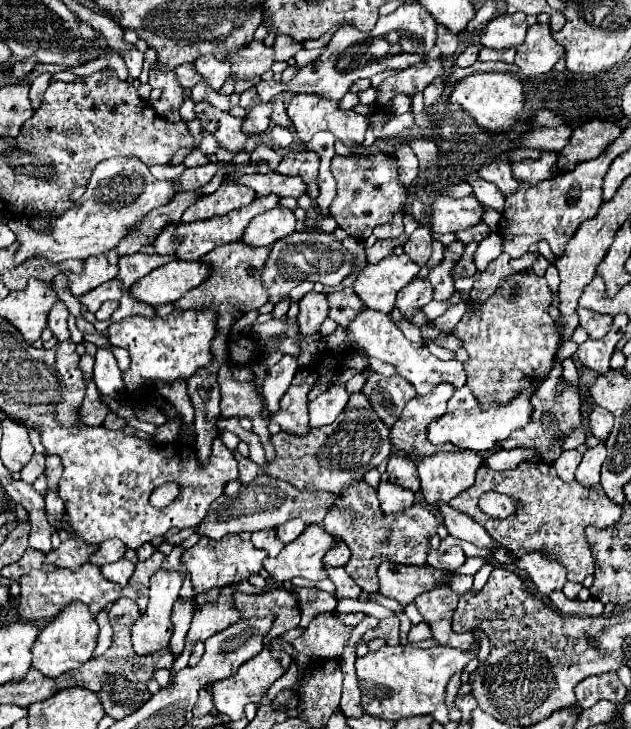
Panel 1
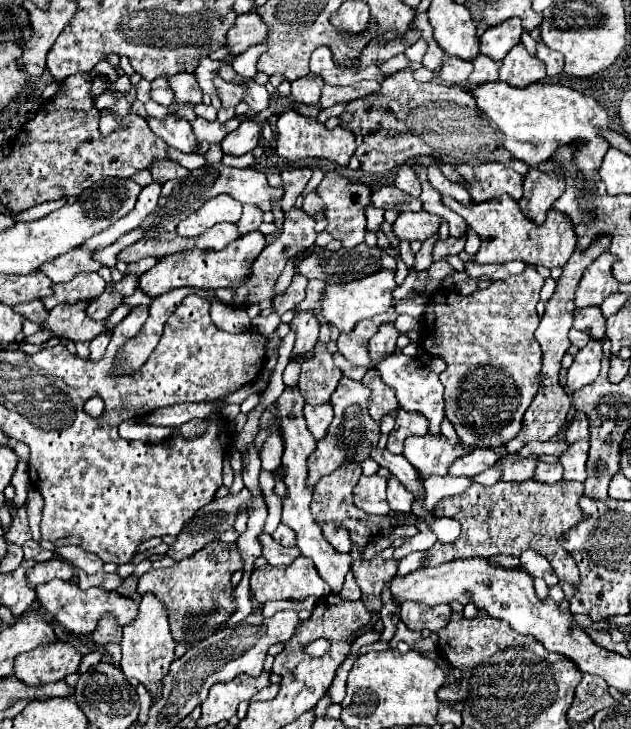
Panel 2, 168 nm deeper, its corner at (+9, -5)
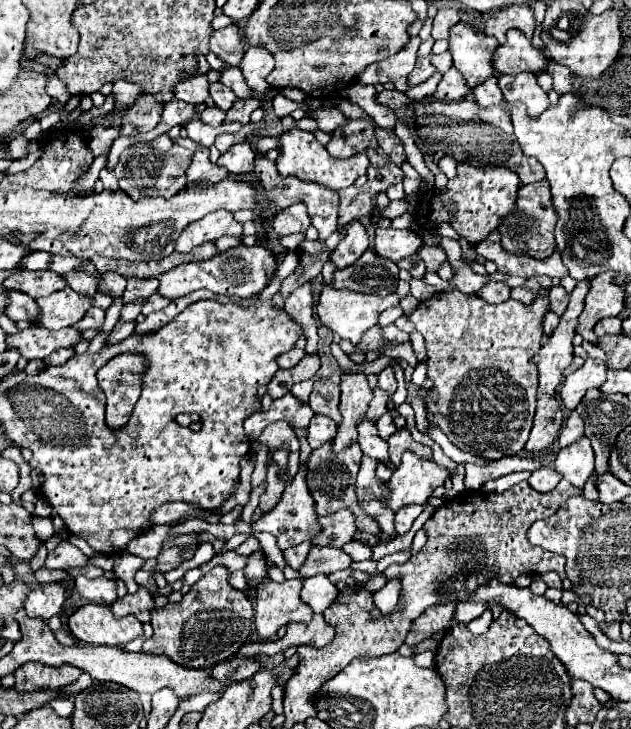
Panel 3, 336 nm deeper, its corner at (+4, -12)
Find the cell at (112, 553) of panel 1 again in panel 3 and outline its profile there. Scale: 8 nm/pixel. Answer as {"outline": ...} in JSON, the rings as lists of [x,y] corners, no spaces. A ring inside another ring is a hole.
{"outline":[[[60,542],[52,552],[48,552],[46,558],[48,568],[60,568],[60,570],[80,568],[86,564],[88,564],[88,556],[84,556],[84,552],[70,542]]]}

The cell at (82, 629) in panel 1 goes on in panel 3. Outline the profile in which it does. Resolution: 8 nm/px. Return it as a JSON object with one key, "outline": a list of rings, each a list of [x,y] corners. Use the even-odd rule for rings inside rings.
{"outline":[[[28,662],[14,672],[18,692],[34,692],[34,690],[54,690],[68,686],[80,678],[80,668],[64,664],[58,668],[44,666],[40,662]]]}

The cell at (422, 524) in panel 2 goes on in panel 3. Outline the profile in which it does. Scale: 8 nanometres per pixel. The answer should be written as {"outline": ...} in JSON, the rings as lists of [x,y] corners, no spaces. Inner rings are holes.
{"outline":[[[394,578],[394,580],[388,580],[386,586],[378,592],[374,592],[374,604],[384,612],[384,614],[392,614],[396,604],[398,604],[398,596],[400,596],[400,590],[402,590],[402,584],[400,584],[400,578]]]}

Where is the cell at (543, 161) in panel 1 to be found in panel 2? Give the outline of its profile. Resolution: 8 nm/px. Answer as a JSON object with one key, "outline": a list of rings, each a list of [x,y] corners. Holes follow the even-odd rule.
{"outline":[[[485,163],[485,165],[457,165],[455,171],[463,179],[463,187],[469,191],[473,203],[483,203],[509,195],[519,201],[523,193],[523,177],[503,163]]]}

